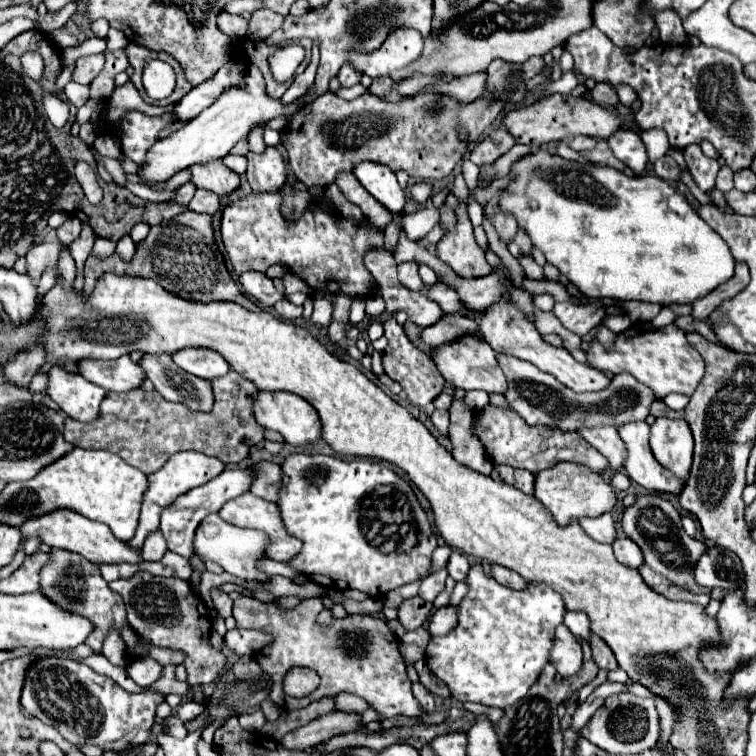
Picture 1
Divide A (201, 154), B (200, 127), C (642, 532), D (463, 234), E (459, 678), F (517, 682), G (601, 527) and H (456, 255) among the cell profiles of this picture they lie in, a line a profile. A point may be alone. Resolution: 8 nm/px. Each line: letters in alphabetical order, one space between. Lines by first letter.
A B
C
D H
E F
G

